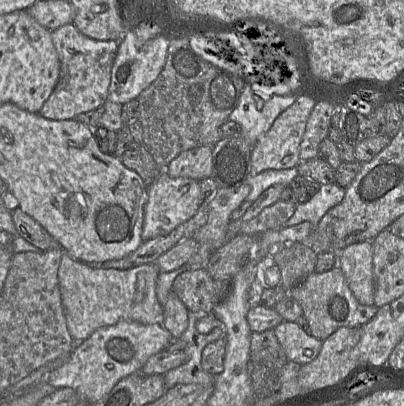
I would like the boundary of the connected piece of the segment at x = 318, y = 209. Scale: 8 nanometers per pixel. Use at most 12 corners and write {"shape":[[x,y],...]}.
{"shape":[[336,183],[321,185],[307,202],[296,205],[283,226],[304,221],[317,225],[345,196]]}

